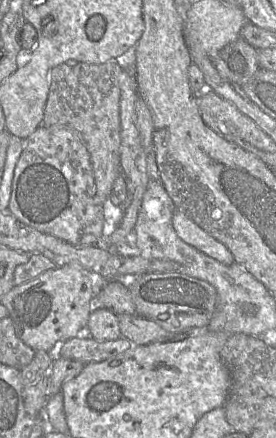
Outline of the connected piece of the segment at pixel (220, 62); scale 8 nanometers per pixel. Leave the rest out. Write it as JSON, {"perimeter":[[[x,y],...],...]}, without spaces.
{"perimeter":[[[242,37],[224,46],[214,57],[213,64],[224,80],[239,86],[260,68],[257,49]]]}

